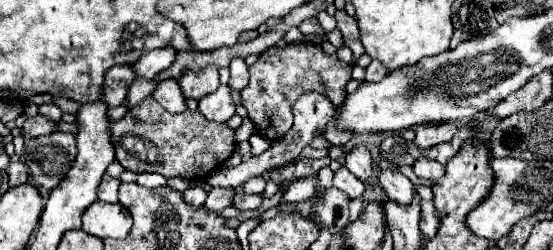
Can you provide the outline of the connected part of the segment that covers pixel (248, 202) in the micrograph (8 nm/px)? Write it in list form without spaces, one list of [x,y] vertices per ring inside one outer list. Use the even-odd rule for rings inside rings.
[[[236,189],[236,201],[234,201],[234,207],[242,209],[242,211],[248,211],[248,209],[258,209],[262,205],[262,195],[248,195],[240,189]]]

